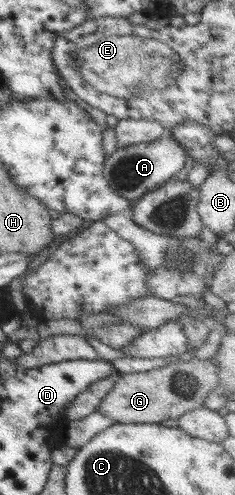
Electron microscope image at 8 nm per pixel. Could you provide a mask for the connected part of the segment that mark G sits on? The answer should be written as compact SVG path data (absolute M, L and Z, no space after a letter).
M209 359L171 362L152 371L120 375L98 411L118 424L160 424L204 406L207 395L217 389L219 383L217 366Z

